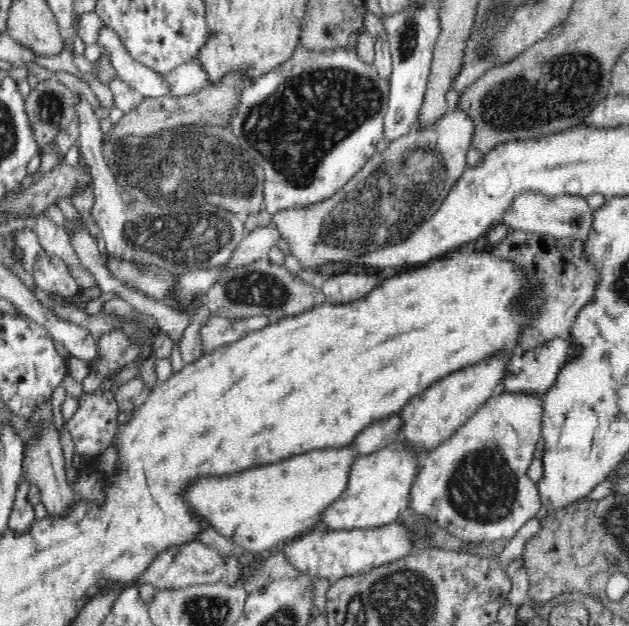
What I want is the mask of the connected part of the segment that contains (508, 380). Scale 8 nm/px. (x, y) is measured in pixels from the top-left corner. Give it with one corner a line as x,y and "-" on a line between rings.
569,332
568,335
553,336
552,339
543,340
537,347
530,348
523,355
518,352
513,353
509,356
505,374
501,376
504,392
517,392
530,397
543,397
547,390
555,386
562,368
568,362
574,361
582,352
583,348
579,347
579,343
574,342

